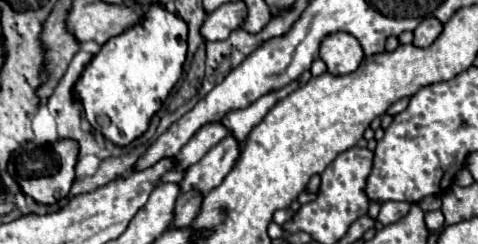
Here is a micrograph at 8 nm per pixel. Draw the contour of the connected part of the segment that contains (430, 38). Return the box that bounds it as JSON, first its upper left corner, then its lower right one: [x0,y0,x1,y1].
[412,19,442,47]

